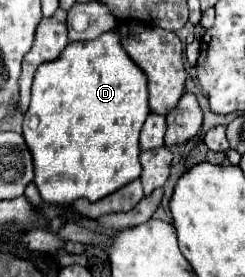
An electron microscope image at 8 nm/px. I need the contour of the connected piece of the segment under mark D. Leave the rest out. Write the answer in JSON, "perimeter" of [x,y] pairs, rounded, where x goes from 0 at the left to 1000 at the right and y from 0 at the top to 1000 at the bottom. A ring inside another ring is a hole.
{"perimeter":[[[490,97],[482,105],[449,105],[433,119],[416,119],[400,141],[376,141],[376,148],[294,148],[261,170],[261,184],[245,191],[237,213],[204,220],[204,227],[180,227],[155,242],[147,271],[139,271],[139,300],[131,300],[131,365],[122,365],[122,386],[114,401],[98,408],[98,502],[106,502],[106,523],[131,552],[131,574],[139,574],[139,661],[171,704],[171,718],[188,733],[294,733],[327,711],[351,711],[359,726],[392,726],[392,718],[416,718],[424,704],[449,704],[465,697],[473,682],[522,668],[531,653],[563,646],[571,639],[571,581],[563,581],[563,560],[571,560],[571,531],[563,531],[563,480],[612,408],[612,386],[604,386],[604,292],[588,285],[588,256],[571,256],[571,242],[539,235],[531,213],[522,213],[522,191],[506,184],[506,170],[490,170],[490,141],[498,141],[498,112]]]}

